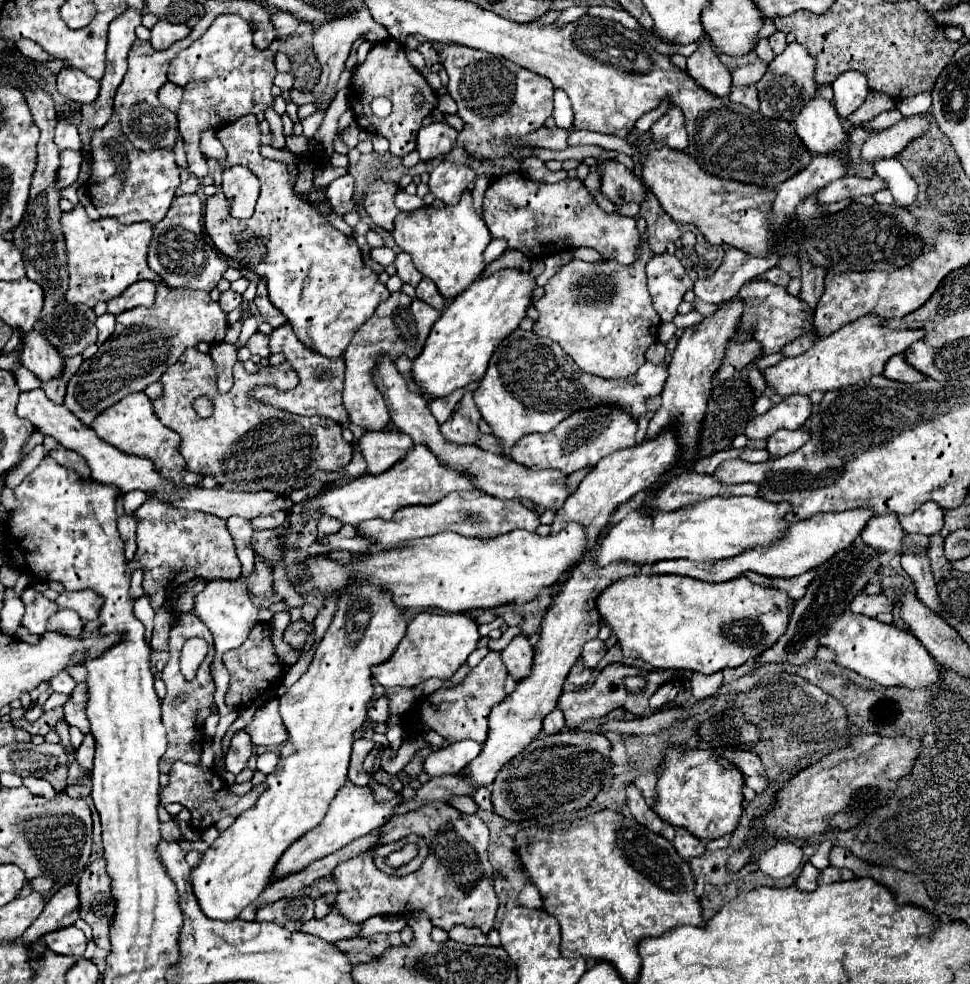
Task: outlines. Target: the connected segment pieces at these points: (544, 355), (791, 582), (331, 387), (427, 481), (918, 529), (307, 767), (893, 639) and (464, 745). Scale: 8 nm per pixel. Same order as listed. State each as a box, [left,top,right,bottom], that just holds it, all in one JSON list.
[[474,328,666,456],[744,570,814,600],[251,322,346,422],[304,444,476,526],[898,502,944,536],[192,578,408,920],[820,612,938,688],[424,740,480,776]]

